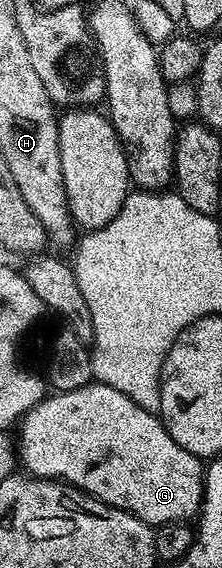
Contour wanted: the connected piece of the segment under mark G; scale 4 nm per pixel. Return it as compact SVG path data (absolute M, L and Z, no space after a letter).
M91 382L83 386L80 390L47 395L46 399L39 402L35 408L29 408L25 416L22 417L17 432L16 456L20 461L21 467L23 464L27 468L23 469L31 477L40 480L60 480L63 484L70 484L73 488L79 488L82 492L87 492L89 496L95 496L96 499L103 500L106 504L110 504L114 508L130 512L136 518L140 518L144 523L151 526L190 522L201 513L202 485L204 483L203 461L197 456L188 454L188 450L184 450L184 446L180 446L180 442L176 442L176 438L172 438L172 434L168 434L168 430L155 413L136 406L136 402L132 402L132 398L127 398L125 394L120 394L120 390L112 390L112 386Z

